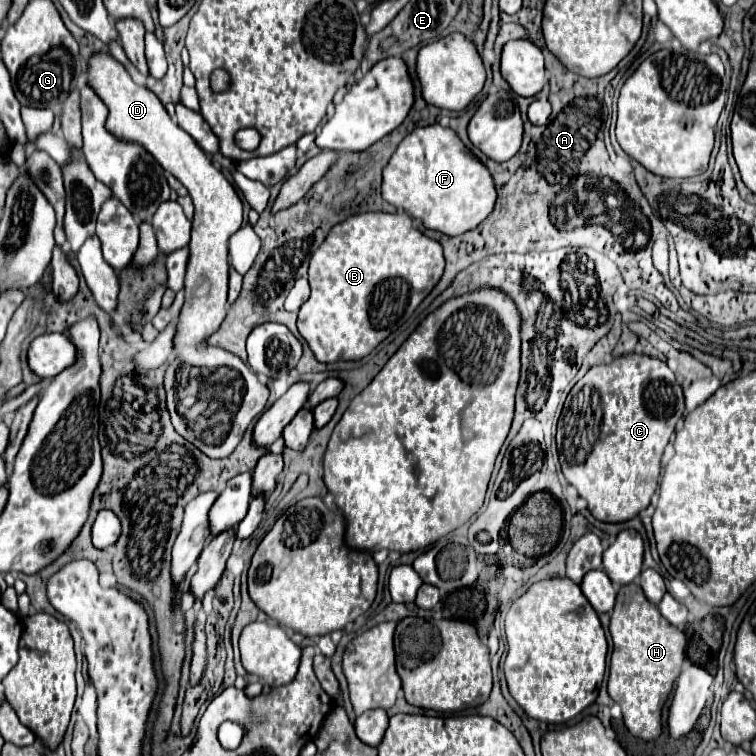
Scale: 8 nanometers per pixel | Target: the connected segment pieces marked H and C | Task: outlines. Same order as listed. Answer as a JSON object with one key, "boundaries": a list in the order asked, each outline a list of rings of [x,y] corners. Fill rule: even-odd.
{"boundaries":[[[[640,585],[620,587],[610,619],[614,651],[610,659],[608,693],[622,707],[624,723],[634,737],[644,741],[658,739],[662,733],[662,707],[674,687],[686,658],[686,635],[670,625],[656,605],[642,593]]],[[[638,353],[592,367],[572,387],[558,419],[556,443],[566,481],[588,501],[596,519],[624,523],[650,505],[664,447],[684,409],[682,387],[668,365]]]]}

